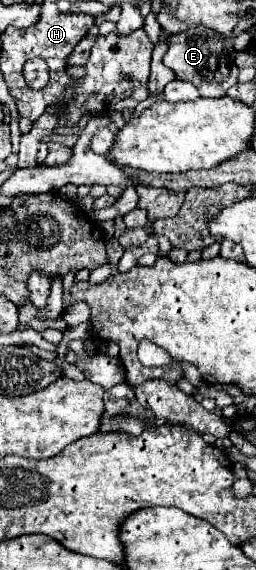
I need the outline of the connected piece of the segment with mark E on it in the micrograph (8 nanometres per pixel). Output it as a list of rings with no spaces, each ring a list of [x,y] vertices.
[[[194,27],[186,33],[172,35],[168,41],[168,51],[164,55],[164,65],[176,73],[176,79],[190,81],[206,97],[224,97],[226,91],[236,85],[238,67],[234,65],[234,43],[212,29]]]

